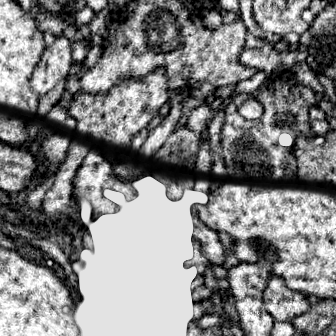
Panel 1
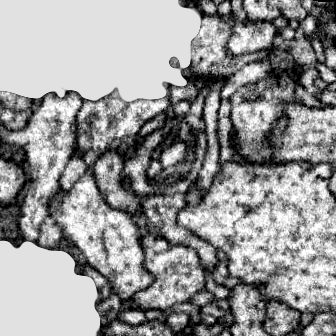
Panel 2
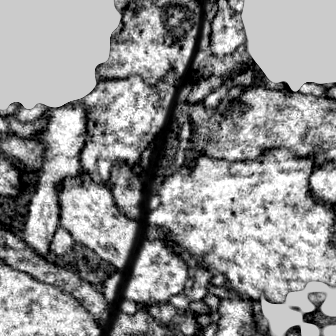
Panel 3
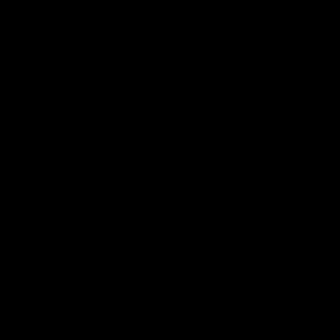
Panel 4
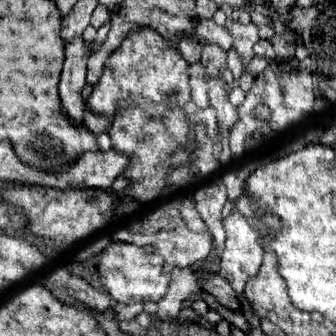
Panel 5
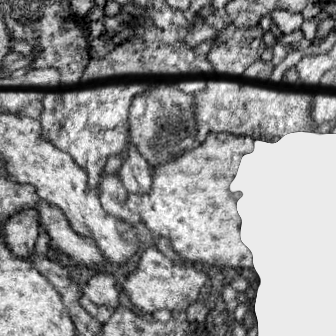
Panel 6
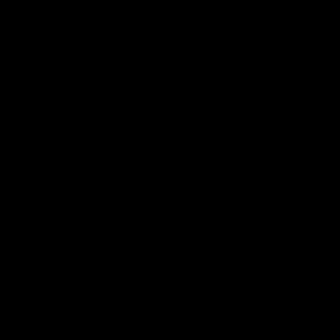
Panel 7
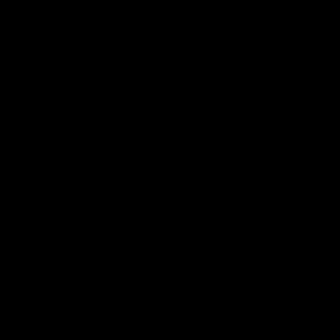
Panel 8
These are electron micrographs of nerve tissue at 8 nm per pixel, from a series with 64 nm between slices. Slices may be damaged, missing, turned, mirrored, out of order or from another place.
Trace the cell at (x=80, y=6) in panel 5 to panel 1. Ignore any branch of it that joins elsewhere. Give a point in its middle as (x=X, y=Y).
(x=56, y=63)

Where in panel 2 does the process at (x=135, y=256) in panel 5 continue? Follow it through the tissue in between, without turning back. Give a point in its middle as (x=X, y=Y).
(x=109, y=240)

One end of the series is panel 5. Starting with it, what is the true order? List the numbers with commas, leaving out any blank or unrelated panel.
5, 1, 2, 3, 6

